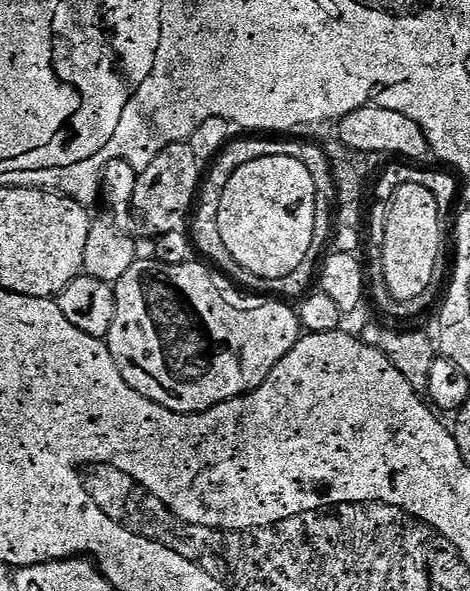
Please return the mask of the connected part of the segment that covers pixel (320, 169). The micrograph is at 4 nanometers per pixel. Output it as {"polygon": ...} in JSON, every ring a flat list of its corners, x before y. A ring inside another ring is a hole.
{"polygon":[[241,135,241,138,230,140,225,145,212,164,208,166,199,186,195,208,191,213,191,236,196,252,230,279,244,278,246,271,243,267,239,267,239,263,235,263,231,251,227,251,227,246,223,244,223,239,219,235,219,199,223,199,223,190,227,187,227,182,231,180,231,175,235,175,235,171,239,171,239,167,244,167,247,163,255,163,255,159,271,159,271,155,287,155,287,159,299,159,299,163,303,163,303,167,307,167,307,171,311,171,311,179,315,179,315,191,317,192,317,218,315,219,315,235,311,235,310,258,321,259,326,256,327,250,330,248,330,246,328,247,329,232,333,229,333,221,335,225,337,186,333,183,331,157,328,157,319,146,312,145,309,141,285,141,289,139,260,141,257,137,260,136]]}

